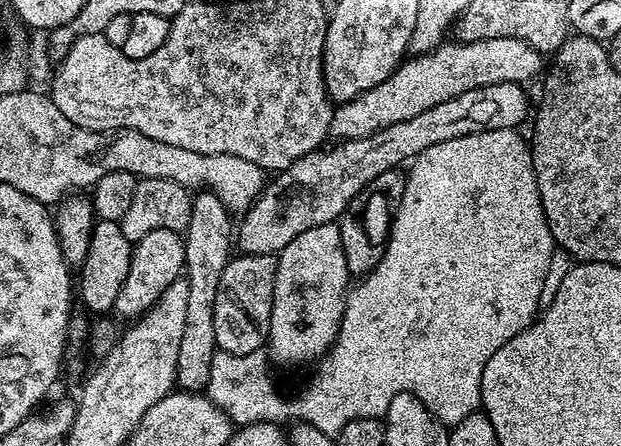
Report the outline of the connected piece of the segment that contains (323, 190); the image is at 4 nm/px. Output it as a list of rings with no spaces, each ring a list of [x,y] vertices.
[[[493,83],[492,86],[476,87],[450,98],[446,102],[440,102],[429,110],[424,110],[416,117],[404,122],[393,123],[384,130],[366,137],[343,139],[335,143],[335,148],[323,147],[317,152],[309,152],[301,156],[292,166],[288,166],[283,172],[277,173],[263,187],[261,196],[255,200],[252,207],[241,217],[242,225],[236,228],[236,244],[243,253],[251,256],[268,256],[282,251],[292,238],[304,234],[304,230],[312,230],[312,226],[324,226],[333,224],[353,205],[354,201],[362,195],[362,190],[377,176],[384,172],[393,171],[400,163],[407,163],[423,153],[429,146],[439,142],[452,141],[454,138],[466,137],[470,133],[487,132],[498,129],[517,129],[528,114],[528,98],[524,92],[525,87],[516,83]]]

